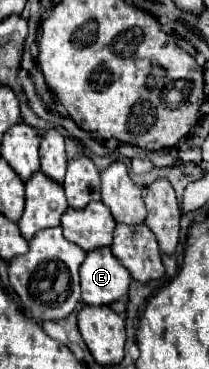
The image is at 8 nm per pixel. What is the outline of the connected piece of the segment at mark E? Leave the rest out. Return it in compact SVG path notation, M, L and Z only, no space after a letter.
M109 247L87 253L81 265L81 291L85 305L111 305L129 289L129 273L113 259Z

